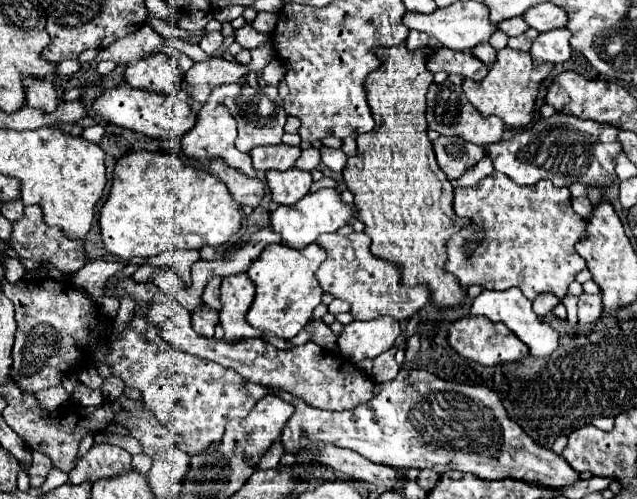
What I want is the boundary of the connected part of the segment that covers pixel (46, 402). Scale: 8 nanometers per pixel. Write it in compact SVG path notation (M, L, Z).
M61 385L59 387L53 387L53 389L43 389L35 397L39 401L39 407L41 409L47 409L47 411L59 409L61 405L65 405L69 401L69 395L67 395L67 391Z

